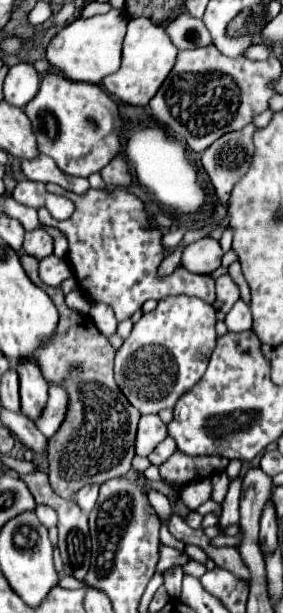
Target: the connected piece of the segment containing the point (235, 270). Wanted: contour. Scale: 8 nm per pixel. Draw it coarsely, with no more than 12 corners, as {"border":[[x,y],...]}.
{"border":[[239,262],[229,266],[229,276],[237,282],[241,298],[249,302],[247,286]]}

